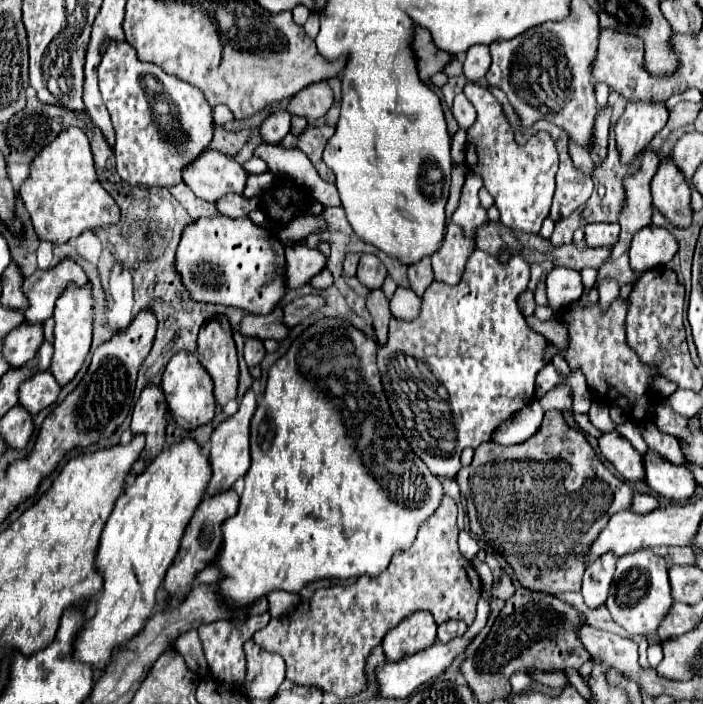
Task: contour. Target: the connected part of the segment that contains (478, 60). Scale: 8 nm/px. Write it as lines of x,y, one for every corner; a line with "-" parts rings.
472,46
466,52
464,60
464,76
470,82
478,82
486,76
490,68
490,48
488,46

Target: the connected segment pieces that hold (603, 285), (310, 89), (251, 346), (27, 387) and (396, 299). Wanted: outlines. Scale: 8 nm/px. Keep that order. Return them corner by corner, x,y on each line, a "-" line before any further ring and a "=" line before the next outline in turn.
608,276
608,278
602,278
602,280
598,282
596,290
598,290
598,294
600,294
600,308
602,308
602,312
604,312
604,310
612,304
612,300
618,296
620,286
618,286
618,280
616,280
616,278
=
318,82
318,84
310,84
306,86
302,92
298,92
290,104
288,104
288,112
306,118
308,122
322,118
334,104
334,94
330,90
330,86
326,82
=
254,338
246,340
246,344
244,344
244,360
246,360
248,366
258,366
262,362
264,354
266,354
266,350
264,350
260,340
254,340
=
38,372
20,384
18,406
28,410
28,414
36,416
40,410
48,408
56,402
60,394
60,384
54,380
50,372
=
396,288
390,300
390,312
394,318
412,320
420,314
420,304
422,304
422,298
418,298
410,288

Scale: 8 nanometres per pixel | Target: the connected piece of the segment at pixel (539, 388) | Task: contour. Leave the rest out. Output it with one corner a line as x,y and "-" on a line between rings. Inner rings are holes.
553,363
544,366
544,370
542,370
542,372
538,374
538,378
536,378
536,398
542,398
542,396
554,388
560,380
562,380
562,376
556,372

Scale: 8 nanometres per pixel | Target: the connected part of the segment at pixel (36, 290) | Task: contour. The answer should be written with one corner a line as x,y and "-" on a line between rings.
64,260
52,270
36,270
28,276
22,284
22,292
28,298
28,308
24,310
24,320
28,324
42,324
46,318
52,316
56,300
68,288
68,284
84,286
86,274
84,270
72,262

